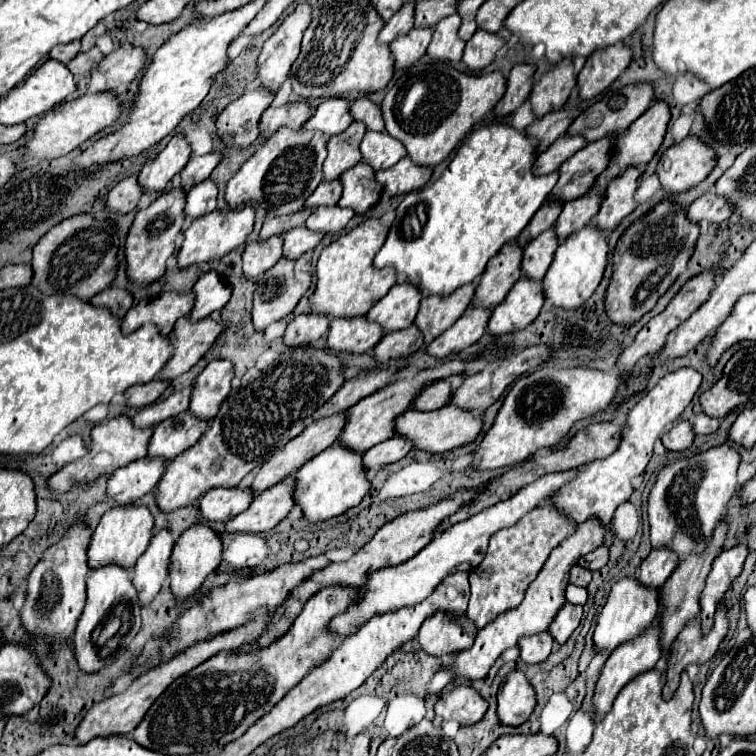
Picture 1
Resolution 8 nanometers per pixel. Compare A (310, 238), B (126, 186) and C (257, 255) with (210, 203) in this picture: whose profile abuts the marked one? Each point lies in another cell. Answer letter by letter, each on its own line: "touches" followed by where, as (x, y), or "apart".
A: apart
B: apart
C: apart

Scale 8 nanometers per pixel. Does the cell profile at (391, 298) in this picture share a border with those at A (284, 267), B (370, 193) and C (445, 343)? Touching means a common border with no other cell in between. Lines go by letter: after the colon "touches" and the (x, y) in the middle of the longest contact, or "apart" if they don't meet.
A: apart
B: apart
C: apart

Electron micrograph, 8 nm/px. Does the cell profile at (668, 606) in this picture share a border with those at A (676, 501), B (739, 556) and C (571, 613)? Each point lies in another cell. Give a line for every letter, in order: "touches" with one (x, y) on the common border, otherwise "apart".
A: touches (707, 542)
B: touches (705, 582)
C: apart

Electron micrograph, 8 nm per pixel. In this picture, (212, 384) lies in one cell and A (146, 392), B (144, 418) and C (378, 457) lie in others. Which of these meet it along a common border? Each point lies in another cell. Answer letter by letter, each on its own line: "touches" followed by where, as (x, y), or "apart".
A: apart
B: touches (190, 396)
C: apart

